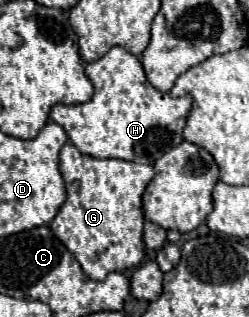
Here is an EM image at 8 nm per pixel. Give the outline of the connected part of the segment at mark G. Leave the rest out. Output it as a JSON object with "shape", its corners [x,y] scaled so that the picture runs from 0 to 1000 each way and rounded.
{"shape":[[[289,451],[241,476],[241,539],[265,577],[273,628],[209,691],[209,735],[297,798],[337,861],[410,886],[450,855],[522,855],[578,811],[578,672],[570,615],[618,565],[610,521],[386,502],[321,483]]]}

